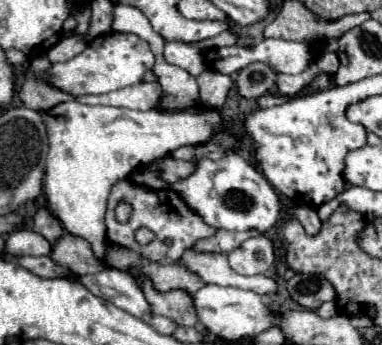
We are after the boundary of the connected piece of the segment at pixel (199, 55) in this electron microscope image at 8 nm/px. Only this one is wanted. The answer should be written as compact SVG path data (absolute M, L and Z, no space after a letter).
M167 41L165 43L165 59L167 63L173 63L173 65L179 65L183 67L185 71L189 71L193 77L197 77L199 73L205 71L205 57L203 57L203 49L197 49L197 47L189 47L185 43L171 43Z

